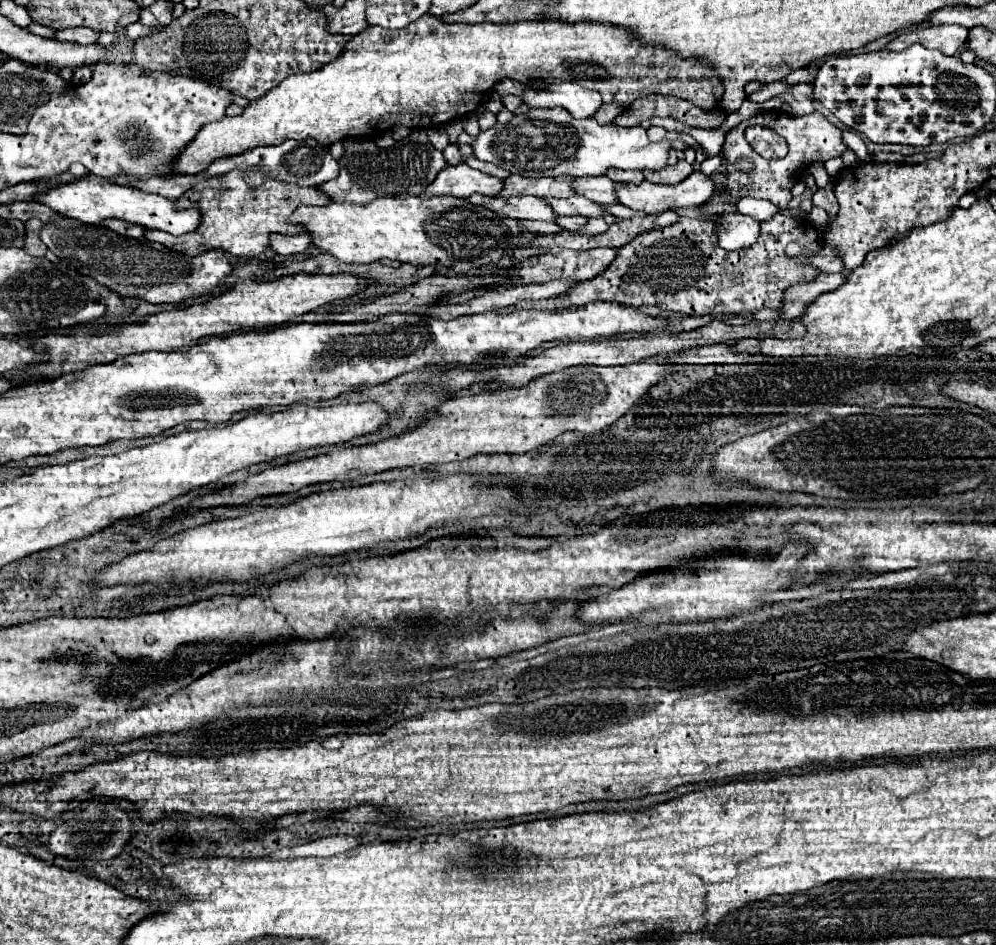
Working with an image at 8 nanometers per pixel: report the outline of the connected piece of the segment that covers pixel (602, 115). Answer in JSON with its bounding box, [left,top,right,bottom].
[596,105,630,123]

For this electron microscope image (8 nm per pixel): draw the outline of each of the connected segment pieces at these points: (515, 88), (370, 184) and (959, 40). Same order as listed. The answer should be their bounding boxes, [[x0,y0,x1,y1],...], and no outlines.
[[494,79,524,97],[318,129,446,203],[892,25,968,55]]

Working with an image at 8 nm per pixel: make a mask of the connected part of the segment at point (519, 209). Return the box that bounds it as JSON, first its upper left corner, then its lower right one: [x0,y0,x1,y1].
[466,193,556,221]

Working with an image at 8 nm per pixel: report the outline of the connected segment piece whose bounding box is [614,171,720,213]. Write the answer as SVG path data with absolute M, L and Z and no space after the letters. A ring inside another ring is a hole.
M694 171L690 177L686 177L678 185L656 185L650 181L642 181L640 185L634 183L616 183L616 199L620 205L630 207L632 211L644 211L644 213L664 213L676 207L700 207L704 205L714 193L720 189L714 185L714 181L698 171Z

